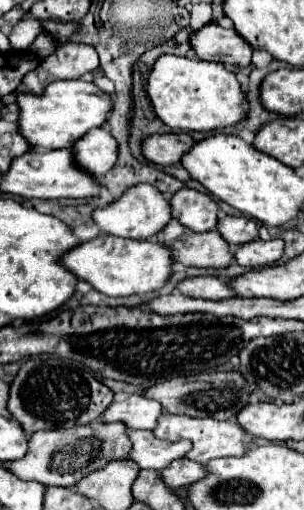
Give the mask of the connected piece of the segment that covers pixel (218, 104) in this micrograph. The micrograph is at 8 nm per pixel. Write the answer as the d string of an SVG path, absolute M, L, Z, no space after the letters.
M161 55L149 75L147 93L157 117L173 129L213 131L227 125L237 125L247 119L243 109L245 93L241 91L241 83L237 81L235 71L229 71L223 63Z

